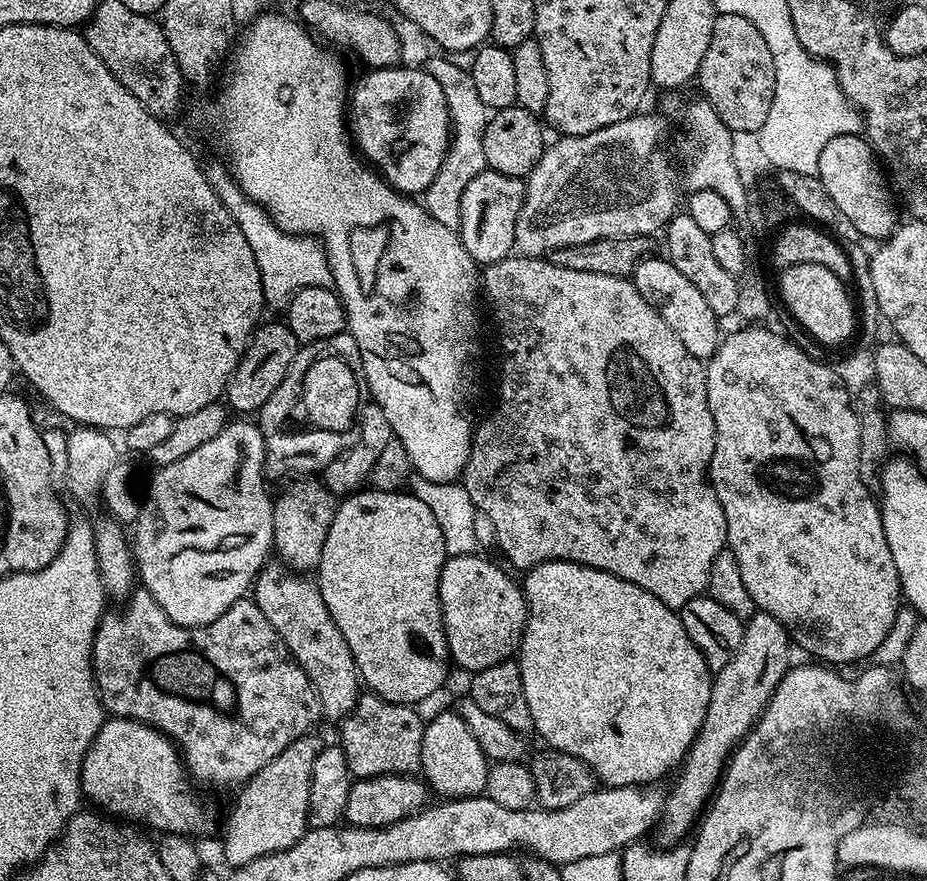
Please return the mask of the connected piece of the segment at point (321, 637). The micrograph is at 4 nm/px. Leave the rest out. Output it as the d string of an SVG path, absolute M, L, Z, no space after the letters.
M268 562L257 574L250 596L258 610L266 614L266 622L274 626L289 654L302 666L306 678L310 678L312 689L320 699L321 713L340 722L361 698L360 672L350 646L346 646L346 638L342 638L342 630L338 630L334 618L330 618L330 610L326 610L326 602L322 602L319 583L308 579L312 578L305 578L279 562Z

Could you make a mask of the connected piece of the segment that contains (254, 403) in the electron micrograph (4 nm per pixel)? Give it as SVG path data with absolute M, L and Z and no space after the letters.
M261 323L253 332L252 339L249 340L248 347L245 348L243 356L240 357L238 366L228 379L226 389L227 407L233 413L240 412L236 414L248 414L244 412L259 413L261 406L266 402L266 398L270 398L270 394L274 394L274 390L278 390L282 378L286 378L297 351L297 340L288 328L287 323Z

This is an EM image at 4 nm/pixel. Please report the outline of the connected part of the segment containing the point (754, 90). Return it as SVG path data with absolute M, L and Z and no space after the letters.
M719 14L714 22L714 34L710 34L710 46L706 50L706 58L702 58L702 66L698 77L698 85L702 91L703 99L718 114L718 118L722 118L724 125L734 134L740 132L759 133L762 126L766 126L766 117L770 115L770 105L774 103L774 86L776 85L776 71L774 70L774 58L770 58L770 46L766 46L766 42L762 38L762 34L758 34L758 26L754 26L754 22L750 22L750 18L742 18L742 14Z

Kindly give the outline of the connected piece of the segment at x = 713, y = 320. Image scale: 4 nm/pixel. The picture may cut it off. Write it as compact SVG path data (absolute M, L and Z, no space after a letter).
M652 254L641 260L636 266L634 283L638 294L642 294L642 298L646 298L646 302L650 302L654 310L658 310L658 314L662 314L666 326L670 326L670 330L678 334L682 346L686 346L686 350L690 350L694 358L701 362L712 359L722 339L721 317L710 310L710 305L702 299L702 293L667 258L660 257L659 260L656 254Z

